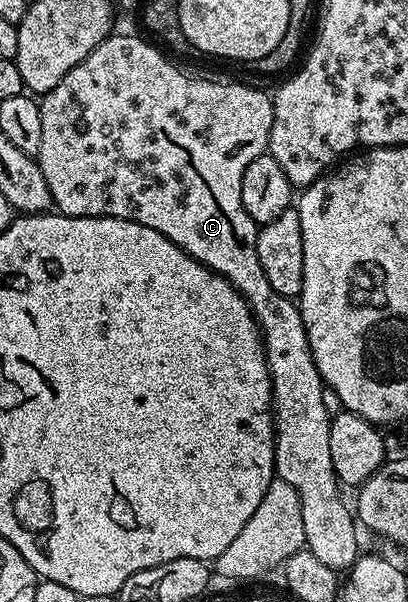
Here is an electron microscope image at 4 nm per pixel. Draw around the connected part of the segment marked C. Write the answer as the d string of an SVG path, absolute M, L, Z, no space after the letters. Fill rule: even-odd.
M110 34L102 44L95 46L79 66L67 70L59 82L50 92L40 97L41 117L43 118L43 139L39 146L39 154L35 158L37 165L43 170L43 178L47 178L47 190L51 190L56 211L62 216L106 216L107 218L119 218L130 220L139 226L147 226L151 230L159 230L159 234L166 236L171 242L175 242L191 258L195 258L203 266L207 266L212 272L218 272L225 276L239 290L239 294L249 304L253 317L257 320L257 327L261 329L261 339L265 345L265 357L269 367L269 377L273 387L273 441L275 442L275 476L276 479L287 482L293 486L299 494L299 503L303 512L303 525L306 531L305 548L323 566L338 574L344 573L353 567L356 562L359 549L357 549L357 528L358 521L354 513L345 505L341 497L342 485L335 474L335 466L331 466L331 416L323 406L323 390L325 384L321 380L319 370L315 366L315 358L311 354L311 346L307 342L307 330L303 326L301 309L290 297L275 294L271 290L271 282L267 282L267 274L263 274L263 266L259 266L259 250L257 249L258 225L243 210L241 191L243 190L243 170L255 162L255 158L266 155L269 146L269 135L271 134L271 122L273 121L273 98L267 91L261 88L252 88L249 84L220 84L217 80L200 80L197 76L188 76L180 72L159 49L137 36L117 36Z

